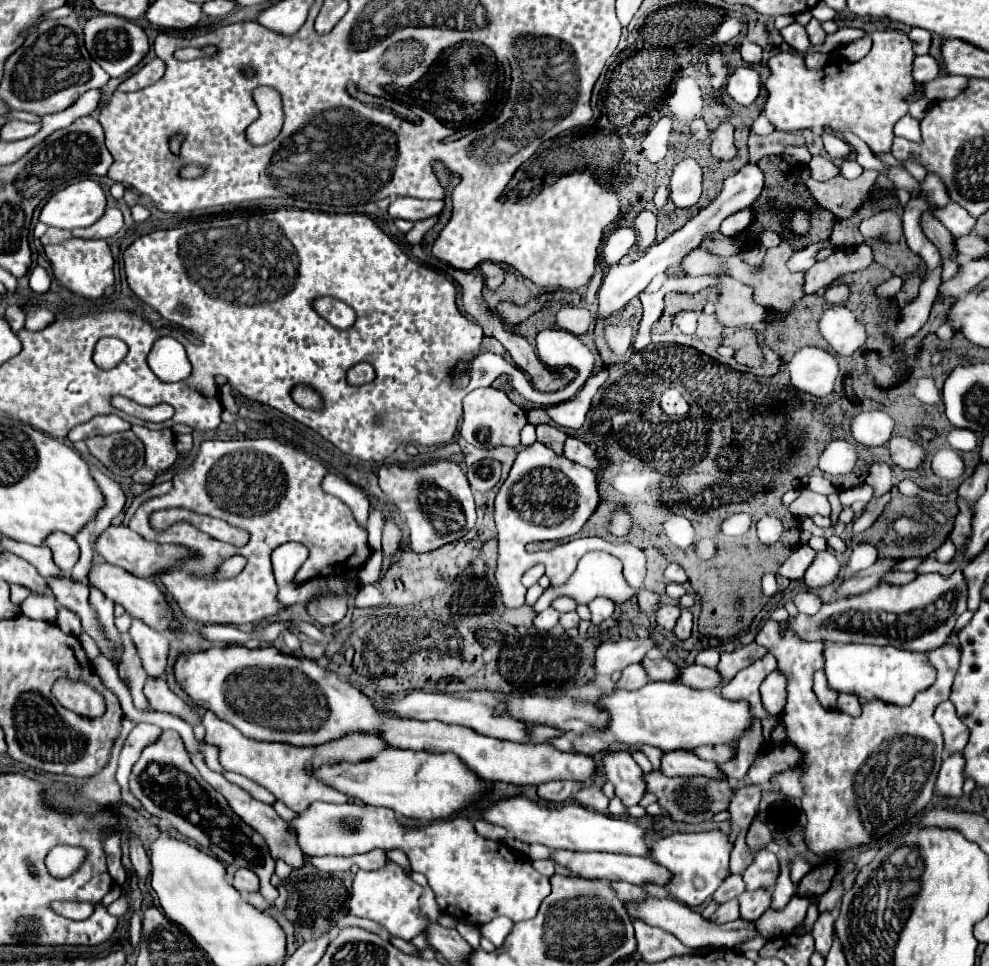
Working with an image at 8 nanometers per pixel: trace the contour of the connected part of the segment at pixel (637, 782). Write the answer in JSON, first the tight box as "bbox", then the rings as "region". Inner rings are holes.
{"bbox":[603,751,645,807],"region":[[[613,751],[603,755],[607,779],[615,785],[615,795],[625,807],[637,805],[645,793],[641,767],[633,761],[629,751]]]}

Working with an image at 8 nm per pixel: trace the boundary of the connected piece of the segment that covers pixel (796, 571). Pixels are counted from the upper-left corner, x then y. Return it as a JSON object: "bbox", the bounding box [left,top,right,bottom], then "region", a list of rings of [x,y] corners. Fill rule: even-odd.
{"bbox":[779,545,817,577],"region":[[[801,545],[797,551],[793,551],[791,555],[789,555],[789,559],[783,563],[783,565],[787,565],[787,569],[781,565],[779,567],[779,575],[781,577],[787,577],[787,573],[791,575],[793,573],[793,577],[803,577],[803,573],[805,573],[805,569],[813,563],[813,557],[817,555],[817,551],[815,549],[811,549],[809,545],[805,547],[805,545]]]}

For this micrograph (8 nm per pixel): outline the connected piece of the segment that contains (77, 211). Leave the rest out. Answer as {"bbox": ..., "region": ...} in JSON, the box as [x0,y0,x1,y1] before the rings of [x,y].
{"bbox":[39,181,105,229],"region":[[[79,181],[55,193],[43,207],[39,221],[57,229],[89,227],[105,213],[105,191],[97,181]]]}

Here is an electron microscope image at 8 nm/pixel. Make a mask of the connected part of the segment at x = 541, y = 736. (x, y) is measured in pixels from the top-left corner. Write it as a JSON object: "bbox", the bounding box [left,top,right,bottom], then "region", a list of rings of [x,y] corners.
{"bbox":[527,724,566,743],"region":[[[527,724],[531,738],[536,743],[543,743],[548,741],[551,737],[559,737],[561,735],[566,735],[564,731],[560,729],[555,729],[555,727],[549,727],[546,725],[532,725]]]}

